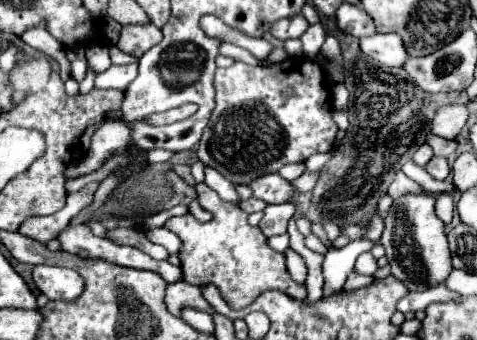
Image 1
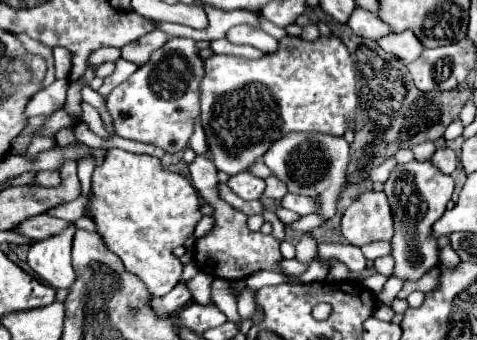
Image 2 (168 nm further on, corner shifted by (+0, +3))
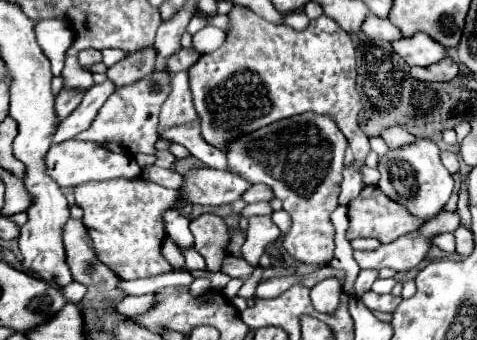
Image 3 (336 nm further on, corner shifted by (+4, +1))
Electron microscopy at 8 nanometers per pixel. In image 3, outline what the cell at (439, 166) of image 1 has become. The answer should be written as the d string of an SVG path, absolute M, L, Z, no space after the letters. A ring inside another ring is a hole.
M442 151L442 163L452 175L460 171L460 157L454 151Z

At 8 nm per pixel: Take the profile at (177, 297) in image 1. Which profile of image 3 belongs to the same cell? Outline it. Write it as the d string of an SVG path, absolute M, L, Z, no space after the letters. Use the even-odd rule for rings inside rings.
M146 177L112 179L100 183L84 183L74 187L76 205L84 211L84 225L94 245L96 257L108 265L120 279L152 277L174 271L160 255L162 239L166 237L162 213L176 203L176 191L160 187Z

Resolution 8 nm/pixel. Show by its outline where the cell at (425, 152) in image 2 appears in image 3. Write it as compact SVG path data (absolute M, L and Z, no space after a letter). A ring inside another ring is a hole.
M388 127L380 133L380 137L386 141L386 145L392 149L392 147L400 147L404 143L412 143L412 139L416 139L414 135L410 135L406 129L402 127Z

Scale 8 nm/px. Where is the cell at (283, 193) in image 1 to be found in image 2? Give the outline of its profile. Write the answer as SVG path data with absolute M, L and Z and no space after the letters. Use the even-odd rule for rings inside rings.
M240 173L230 177L228 187L242 199L260 199L266 189L266 181L252 173Z

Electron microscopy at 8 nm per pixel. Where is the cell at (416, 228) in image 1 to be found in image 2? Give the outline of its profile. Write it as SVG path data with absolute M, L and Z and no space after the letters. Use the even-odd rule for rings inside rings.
M412 161L406 165L398 165L388 181L384 183L384 193L388 197L392 217L394 217L394 235L390 239L392 245L392 257L394 257L394 271L392 275L372 275L364 279L362 283L374 291L380 293L384 283L390 277L400 277L402 281L418 281L422 279L432 267L438 265L438 239L432 233L432 225L444 215L446 203L450 201L454 191L454 179L450 175L440 173L436 167L430 165L430 161Z

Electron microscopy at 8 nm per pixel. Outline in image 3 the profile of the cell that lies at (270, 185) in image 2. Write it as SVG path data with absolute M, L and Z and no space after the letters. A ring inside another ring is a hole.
M252 185L250 189L246 189L246 193L242 193L244 203L270 201L270 199L272 199L272 191L268 191L268 187L264 187L264 185Z

